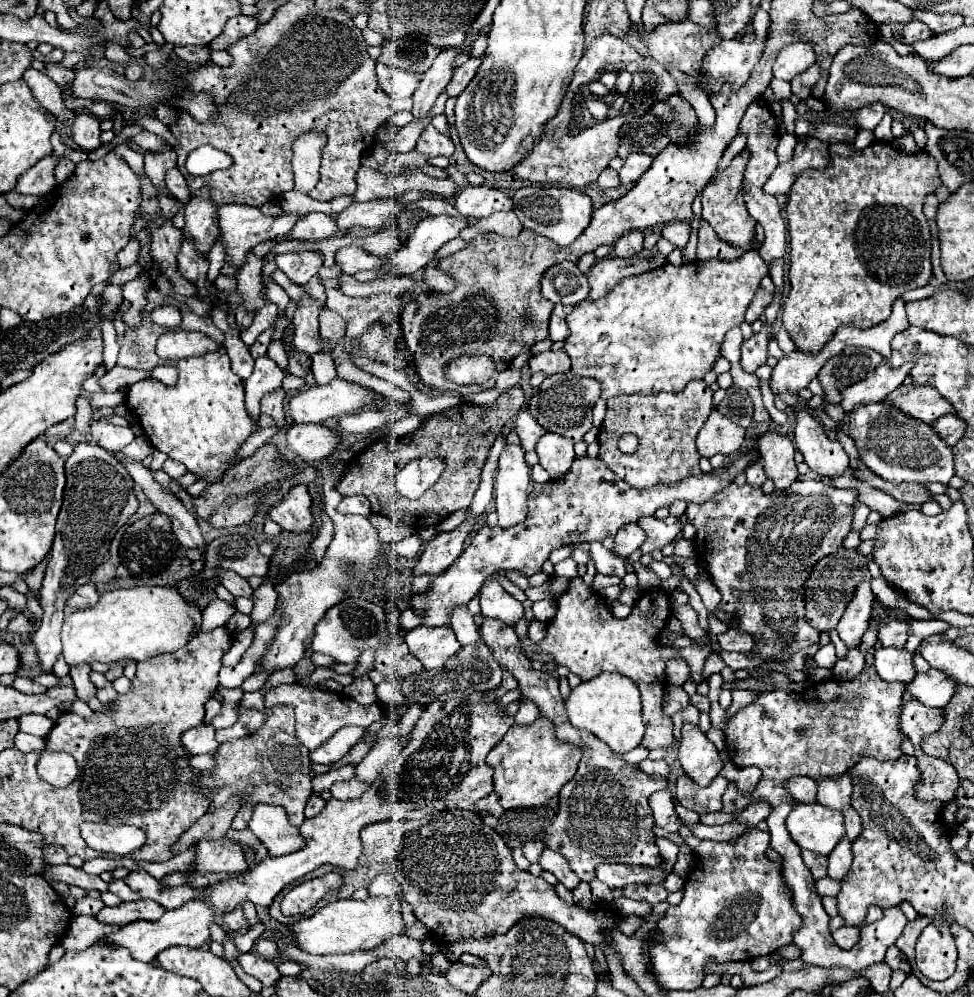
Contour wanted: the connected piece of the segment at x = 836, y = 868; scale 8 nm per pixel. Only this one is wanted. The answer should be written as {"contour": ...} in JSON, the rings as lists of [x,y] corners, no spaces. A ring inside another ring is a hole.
{"contour":[[[844,838],[828,856],[828,876],[834,880],[842,880],[852,864],[852,852],[850,852],[850,840]]]}

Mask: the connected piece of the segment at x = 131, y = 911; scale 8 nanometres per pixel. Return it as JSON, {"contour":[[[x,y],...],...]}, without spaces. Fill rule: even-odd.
{"contour":[[[138,900],[138,902],[126,902],[126,904],[120,904],[116,908],[110,908],[110,906],[104,906],[96,918],[100,922],[106,922],[106,924],[130,924],[134,920],[150,920],[150,922],[156,922],[164,916],[166,908],[154,900]]]}

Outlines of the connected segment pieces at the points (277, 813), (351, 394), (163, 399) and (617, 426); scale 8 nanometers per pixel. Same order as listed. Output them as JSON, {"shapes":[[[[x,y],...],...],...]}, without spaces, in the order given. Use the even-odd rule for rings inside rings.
{"shapes":[[[[256,804],[248,828],[268,848],[270,856],[290,854],[302,846],[302,836],[298,828],[290,824],[286,810],[280,806]]],[[[336,378],[332,380],[332,384],[314,386],[294,394],[286,402],[286,410],[290,412],[292,422],[306,424],[354,412],[370,404],[372,400],[374,396],[370,390]]],[[[150,288],[148,294],[146,294],[146,300],[148,304],[144,306],[142,310],[142,322],[138,328],[128,328],[126,326],[126,332],[122,336],[118,336],[118,346],[120,346],[120,354],[118,354],[118,366],[124,366],[124,368],[134,368],[134,370],[144,370],[144,372],[150,372],[156,364],[164,364],[164,366],[174,366],[178,368],[178,380],[174,386],[166,386],[158,380],[152,380],[152,378],[144,378],[136,384],[130,384],[128,392],[126,392],[126,408],[128,412],[140,422],[144,434],[148,436],[148,440],[152,442],[152,446],[160,452],[164,452],[168,458],[176,460],[176,462],[182,462],[190,472],[198,474],[202,480],[208,480],[208,482],[216,482],[222,478],[224,474],[224,466],[228,462],[232,462],[236,458],[236,452],[238,448],[242,446],[242,442],[256,430],[256,424],[252,422],[252,418],[248,416],[246,408],[244,408],[244,382],[240,380],[240,376],[236,376],[232,370],[230,370],[230,358],[226,354],[226,348],[222,346],[224,342],[224,332],[214,324],[212,316],[200,316],[196,312],[192,312],[186,304],[180,304],[180,312],[182,312],[182,324],[178,330],[186,330],[186,332],[202,332],[204,336],[208,336],[210,340],[214,340],[218,346],[218,350],[214,352],[206,352],[202,356],[190,356],[190,358],[178,358],[178,360],[164,360],[156,354],[156,340],[166,332],[166,328],[162,326],[156,326],[150,322],[150,310],[148,306],[160,306],[160,304],[166,304],[168,296],[162,294],[158,288]],[[134,340],[140,340],[140,346],[142,346],[142,356],[138,358],[130,346]]],[[[690,380],[682,392],[676,394],[664,394],[660,392],[658,396],[616,396],[608,400],[608,412],[602,422],[600,434],[598,434],[598,444],[600,444],[600,460],[606,462],[614,474],[620,476],[628,486],[632,488],[652,488],[652,486],[668,486],[668,484],[678,484],[680,480],[688,476],[702,476],[704,472],[700,470],[700,454],[696,448],[696,436],[704,422],[708,420],[712,412],[712,390],[704,380]],[[622,434],[634,434],[638,438],[638,448],[632,454],[624,454],[618,448],[618,440]]]]}

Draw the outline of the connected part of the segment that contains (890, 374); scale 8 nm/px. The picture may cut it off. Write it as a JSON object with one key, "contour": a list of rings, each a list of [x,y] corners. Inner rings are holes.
{"contour":[[[884,360],[874,372],[870,372],[870,376],[866,376],[866,380],[860,380],[858,384],[852,384],[840,392],[842,408],[850,412],[860,404],[880,402],[886,394],[890,394],[892,390],[896,390],[902,384],[908,372],[910,372],[910,364],[904,364],[898,370],[890,370]]]}

